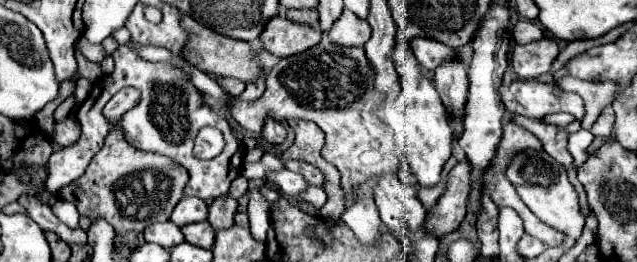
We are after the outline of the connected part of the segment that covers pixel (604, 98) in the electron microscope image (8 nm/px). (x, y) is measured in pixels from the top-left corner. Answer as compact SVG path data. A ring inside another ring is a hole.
M563 76L559 82L557 82L563 90L569 90L569 92L577 92L583 100L585 100L585 118L581 120L581 126L585 130L591 130L591 126L595 124L597 116L601 114L601 110L613 102L613 94L617 92L619 84L613 82L613 80L605 80L601 84L593 84L593 82L585 82L581 78L575 78L575 76Z

